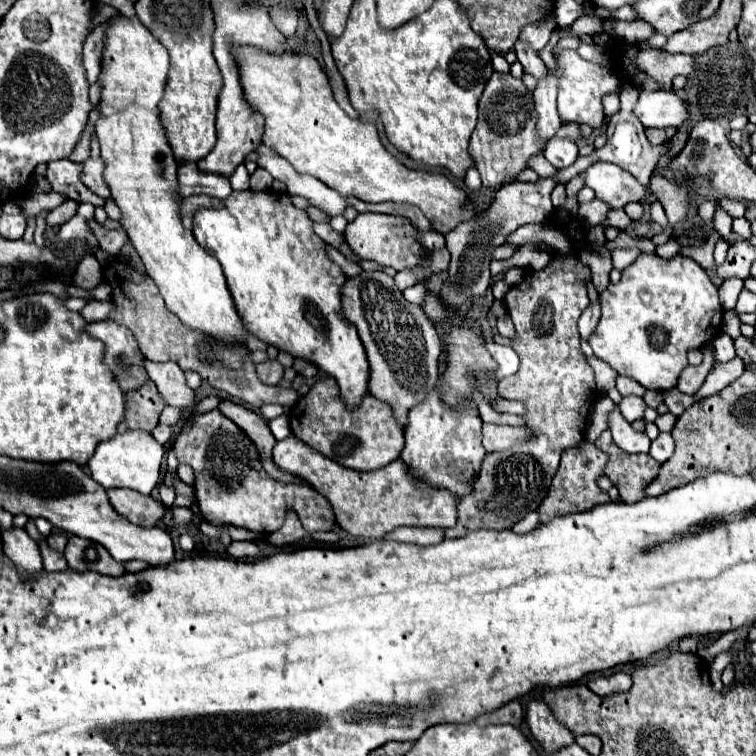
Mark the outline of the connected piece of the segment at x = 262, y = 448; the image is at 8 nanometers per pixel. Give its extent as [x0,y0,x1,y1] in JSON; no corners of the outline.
[218,399,304,483]

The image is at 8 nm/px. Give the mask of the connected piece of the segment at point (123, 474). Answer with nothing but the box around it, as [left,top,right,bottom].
[88,431,164,495]

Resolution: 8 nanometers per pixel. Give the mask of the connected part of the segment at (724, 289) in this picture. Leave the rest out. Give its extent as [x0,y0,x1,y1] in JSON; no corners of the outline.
[718,277,743,310]

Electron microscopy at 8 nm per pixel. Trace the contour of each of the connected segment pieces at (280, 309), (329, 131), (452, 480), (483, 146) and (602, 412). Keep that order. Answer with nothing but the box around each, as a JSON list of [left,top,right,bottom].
[[194,191,370,409],[236,47,476,235],[400,389,486,499],[470,71,546,189],[586,395,614,441]]

